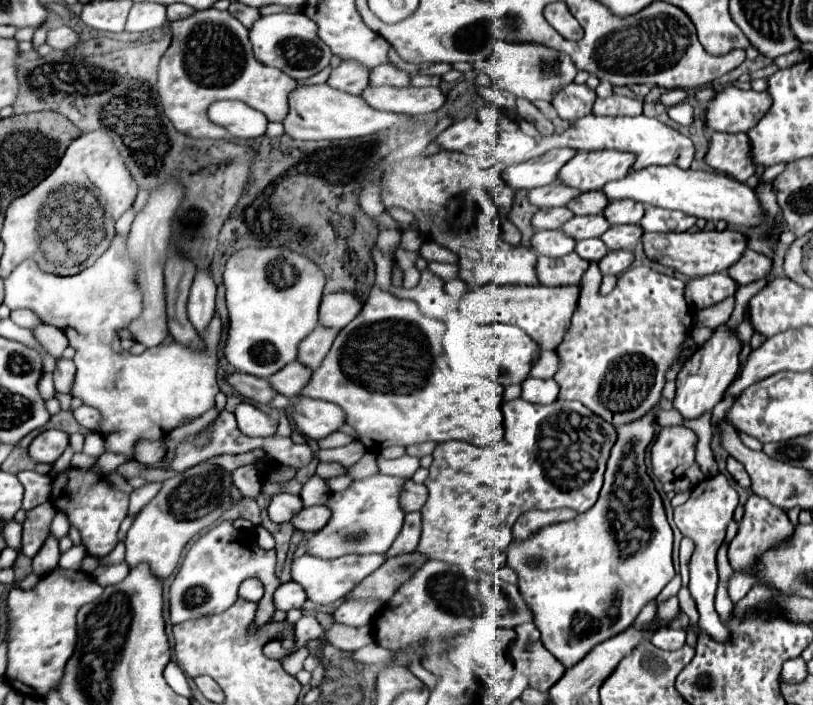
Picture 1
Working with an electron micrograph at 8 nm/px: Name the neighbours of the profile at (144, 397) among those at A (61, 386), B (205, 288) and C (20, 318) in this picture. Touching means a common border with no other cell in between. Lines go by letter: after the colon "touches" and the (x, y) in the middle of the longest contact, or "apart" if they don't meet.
A: touches (74, 376)
B: touches (208, 323)
C: touches (30, 311)

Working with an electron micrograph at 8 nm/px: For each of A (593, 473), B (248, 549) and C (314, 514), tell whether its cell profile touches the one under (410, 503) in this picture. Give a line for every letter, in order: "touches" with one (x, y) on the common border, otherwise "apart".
A: touches (426, 496)
B: apart
C: apart

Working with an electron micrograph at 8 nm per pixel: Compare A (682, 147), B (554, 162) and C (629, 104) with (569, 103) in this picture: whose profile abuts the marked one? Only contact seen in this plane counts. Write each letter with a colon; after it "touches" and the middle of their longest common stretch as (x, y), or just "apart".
A: touches (580, 117)
B: apart
C: touches (593, 104)

